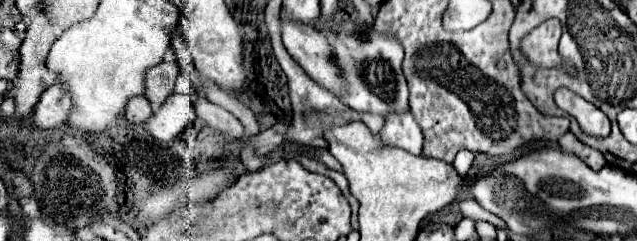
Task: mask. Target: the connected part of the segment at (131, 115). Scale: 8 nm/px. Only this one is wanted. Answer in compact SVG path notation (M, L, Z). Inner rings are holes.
M141 95L141 97L133 97L127 107L125 107L125 119L129 123L145 123L151 117L151 105L149 101Z

